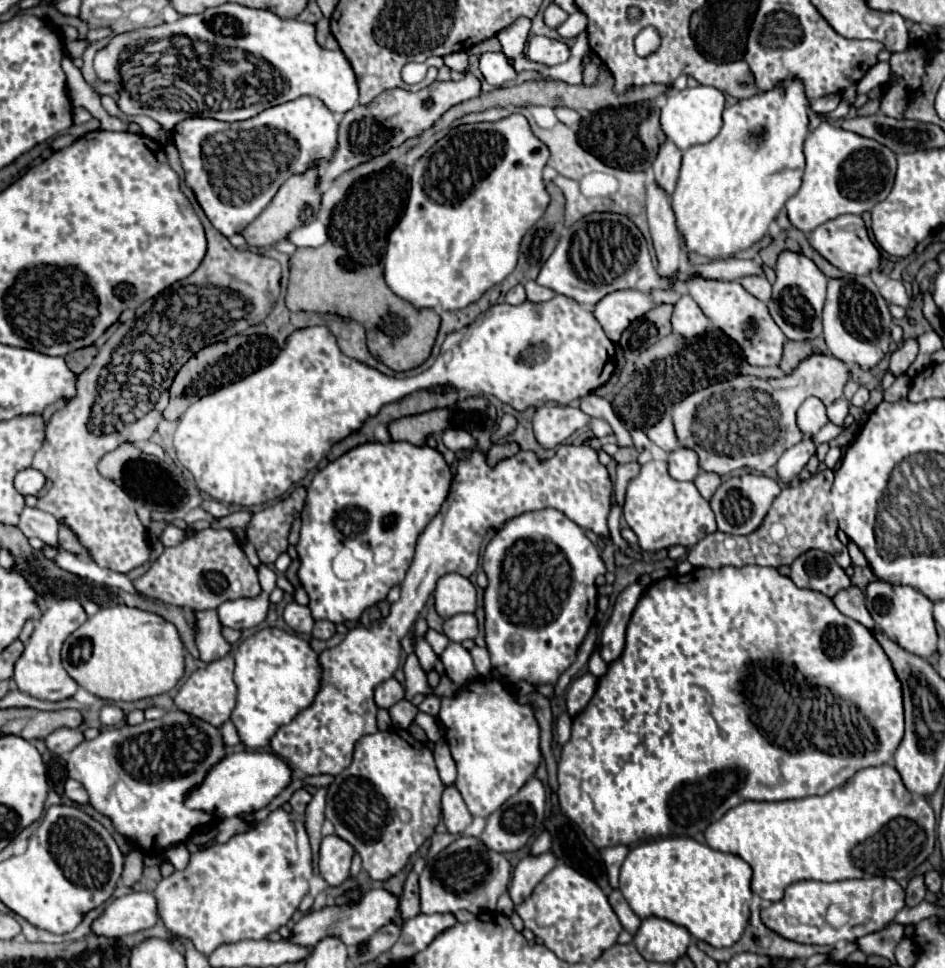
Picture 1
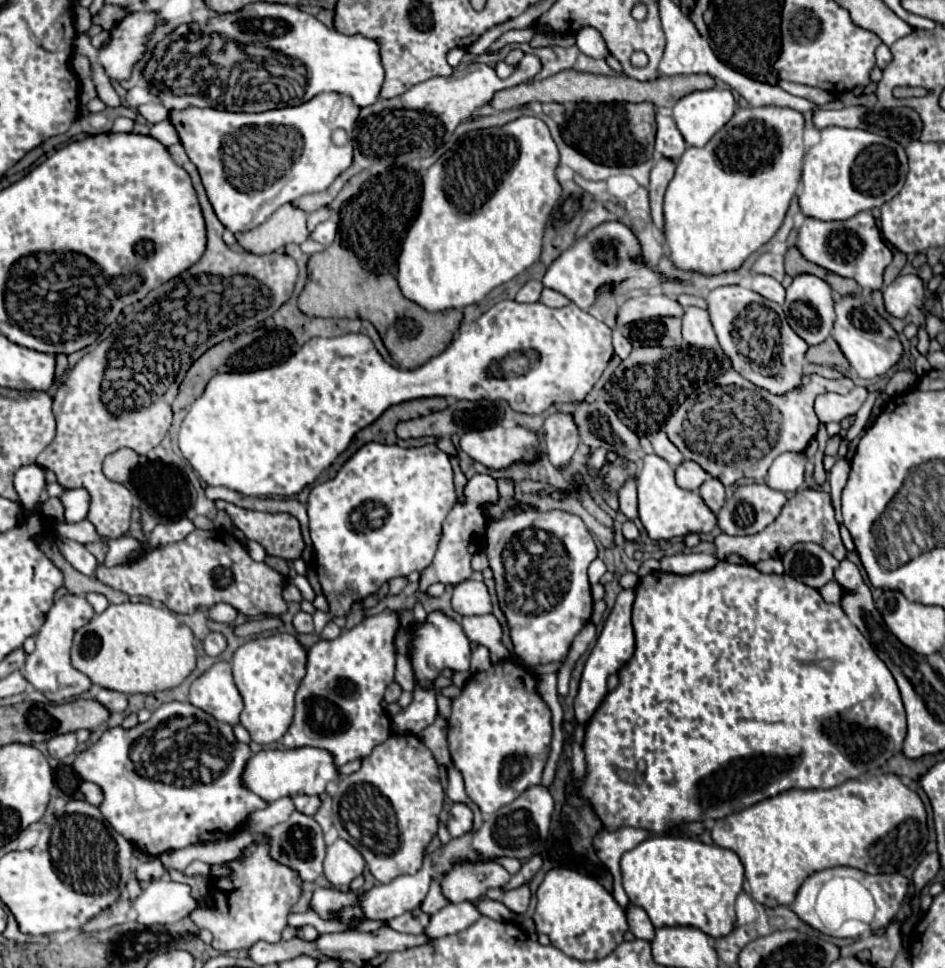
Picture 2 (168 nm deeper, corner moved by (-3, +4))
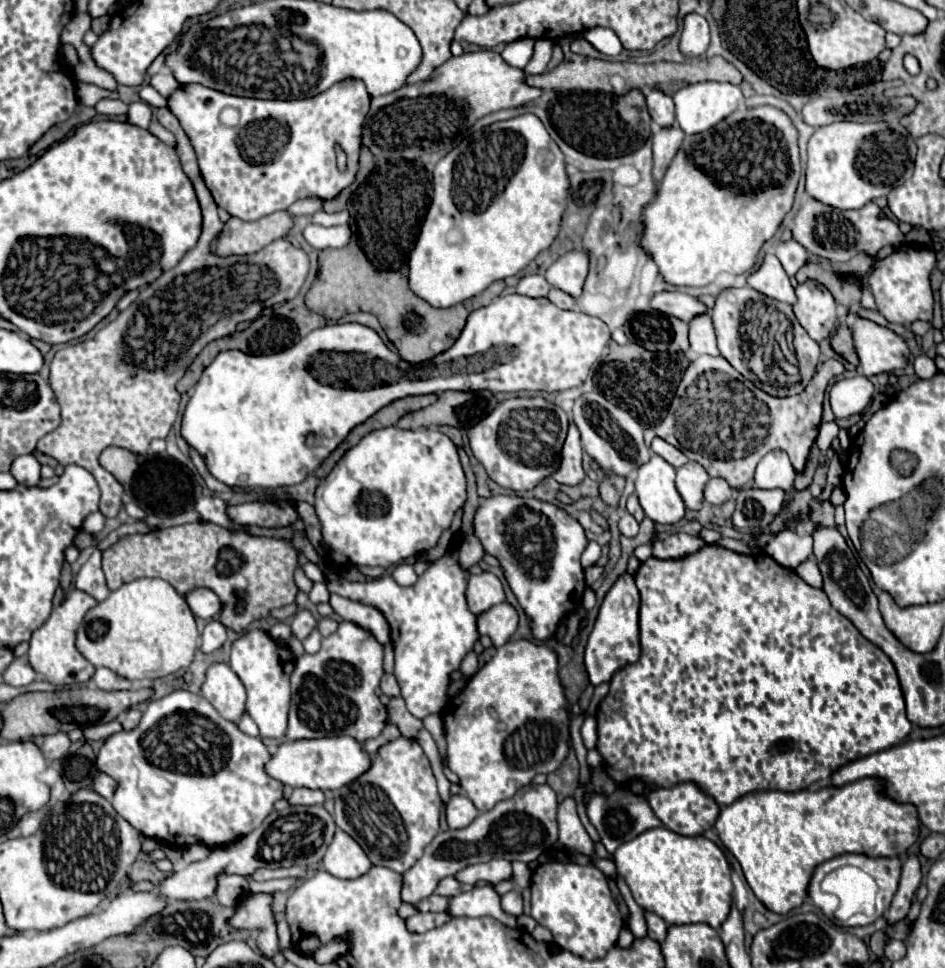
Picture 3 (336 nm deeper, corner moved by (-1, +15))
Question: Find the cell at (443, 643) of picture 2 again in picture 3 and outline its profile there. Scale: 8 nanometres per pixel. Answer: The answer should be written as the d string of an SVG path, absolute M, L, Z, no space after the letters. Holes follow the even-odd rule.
M451 548L441 560L419 576L415 586L403 588L391 576L367 582L347 582L343 578L329 582L329 590L355 602L379 608L389 626L395 646L395 676L401 686L407 710L415 718L441 712L447 702L449 674L459 668L461 660L471 652L479 638L475 614L469 612L465 602L467 574L457 564L457 548Z

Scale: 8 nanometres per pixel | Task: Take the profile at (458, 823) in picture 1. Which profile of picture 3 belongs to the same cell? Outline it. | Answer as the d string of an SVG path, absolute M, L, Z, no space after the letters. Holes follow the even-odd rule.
M457 794L457 796L451 796L449 804L447 804L447 824L449 828L465 828L467 824L473 822L473 818L477 816L477 808L473 806L473 802L463 796L463 794Z

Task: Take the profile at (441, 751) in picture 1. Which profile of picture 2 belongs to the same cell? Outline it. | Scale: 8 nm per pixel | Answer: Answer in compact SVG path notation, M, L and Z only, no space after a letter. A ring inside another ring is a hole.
M453 765L449 767L449 785L447 785L446 793L451 797L451 801L453 801L453 803L455 803L455 801L457 801L457 803L465 803L465 805L469 805L469 809L471 809L475 815L479 813L477 805L473 805L473 803L471 803L471 799L467 797L464 781L461 779L459 771L457 771ZM453 797L457 797L457 799L453 799Z

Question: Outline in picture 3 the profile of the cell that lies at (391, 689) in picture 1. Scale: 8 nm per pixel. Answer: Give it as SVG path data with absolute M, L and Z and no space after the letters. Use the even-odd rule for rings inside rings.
M383 674L383 678L381 678L381 690L383 690L383 694L387 694L389 698L391 698L391 696L399 696L399 684L397 684L395 674Z

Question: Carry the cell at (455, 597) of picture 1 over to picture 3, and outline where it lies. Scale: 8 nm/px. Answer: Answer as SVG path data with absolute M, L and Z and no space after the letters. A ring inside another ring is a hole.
M481 572L477 576L467 578L467 604L473 614L481 614L489 610L495 604L501 604L505 600L503 586L499 578L491 572Z

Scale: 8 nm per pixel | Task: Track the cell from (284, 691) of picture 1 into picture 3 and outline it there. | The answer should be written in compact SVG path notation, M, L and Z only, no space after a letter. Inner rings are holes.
M249 630L241 634L231 646L231 670L239 676L247 690L247 714L259 726L261 736L265 738L281 738L287 728L287 712L291 702L289 676L293 672L295 656L289 646L273 640L265 630Z

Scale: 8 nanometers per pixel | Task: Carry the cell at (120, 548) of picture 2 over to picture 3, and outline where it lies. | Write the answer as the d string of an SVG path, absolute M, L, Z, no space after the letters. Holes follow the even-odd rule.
M95 550L75 578L75 586L87 592L89 596L93 596L97 602L103 602L109 596L109 588L101 572L101 556L103 556L103 550Z

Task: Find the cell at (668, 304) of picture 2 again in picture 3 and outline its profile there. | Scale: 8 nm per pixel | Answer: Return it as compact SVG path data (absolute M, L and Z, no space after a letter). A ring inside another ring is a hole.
M659 292L651 298L651 306L663 314L671 314L683 322L689 322L693 316L707 312L707 308L693 296L683 292Z

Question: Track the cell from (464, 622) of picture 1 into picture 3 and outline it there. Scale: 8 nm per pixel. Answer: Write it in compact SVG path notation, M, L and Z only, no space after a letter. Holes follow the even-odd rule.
M507 602L497 604L495 608L489 608L487 612L477 616L479 636L489 636L493 648L501 648L517 630L517 624L519 624L517 612Z

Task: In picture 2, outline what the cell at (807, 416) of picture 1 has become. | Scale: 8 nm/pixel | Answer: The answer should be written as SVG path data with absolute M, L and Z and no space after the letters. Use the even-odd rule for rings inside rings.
M853 387L853 391L847 395L829 392L817 397L815 411L821 423L831 423L831 421L841 423L845 417L855 415L865 399L867 399L865 387Z

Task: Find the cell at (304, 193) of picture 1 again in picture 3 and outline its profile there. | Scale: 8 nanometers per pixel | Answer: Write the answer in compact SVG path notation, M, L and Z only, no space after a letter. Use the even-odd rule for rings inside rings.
M287 210L267 214L255 222L243 222L239 218L231 218L219 234L217 254L219 256L255 254L267 244L285 238L291 228L293 228L293 216Z

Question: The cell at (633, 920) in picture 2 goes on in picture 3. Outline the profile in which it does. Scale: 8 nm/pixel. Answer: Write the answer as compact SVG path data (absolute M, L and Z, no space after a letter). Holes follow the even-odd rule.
M645 910L645 922L647 922L647 934L657 940L657 942L663 942L665 938L665 932L667 932L667 924L653 912L647 912Z

